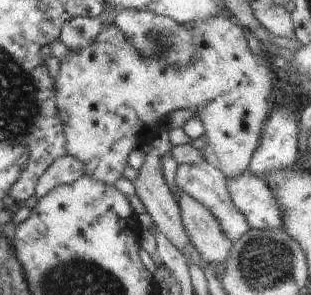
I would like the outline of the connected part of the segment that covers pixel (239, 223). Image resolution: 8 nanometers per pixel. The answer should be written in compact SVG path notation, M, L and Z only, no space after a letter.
M205 160L199 162L199 164L185 163L178 165L174 181L176 186L179 186L185 194L189 194L191 198L195 198L197 202L200 202L211 211L211 214L219 222L219 228L223 230L223 234L231 242L235 242L243 234L249 232L250 226L247 219L237 210L235 204L231 202L231 196L229 196L229 190L227 190L227 177L221 170Z

